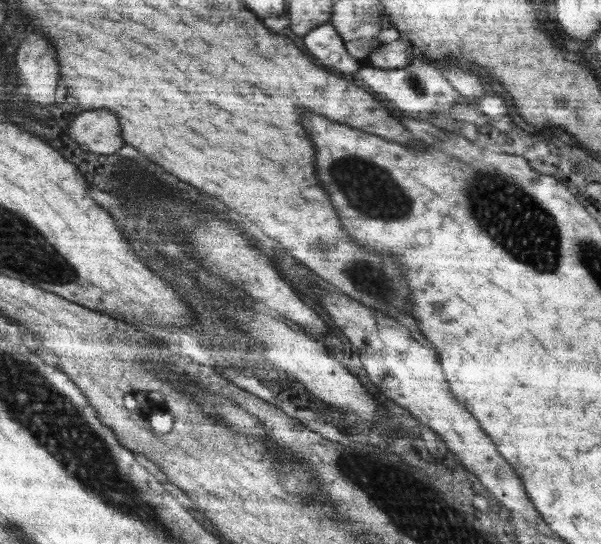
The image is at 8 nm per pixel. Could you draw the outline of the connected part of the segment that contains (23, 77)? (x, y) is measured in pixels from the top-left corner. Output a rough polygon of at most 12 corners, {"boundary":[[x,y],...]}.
{"boundary":[[44,36],[16,54],[16,90],[28,102],[54,102],[60,66]]}

